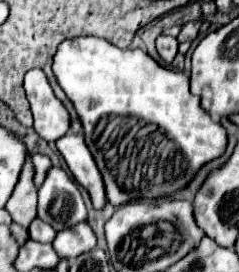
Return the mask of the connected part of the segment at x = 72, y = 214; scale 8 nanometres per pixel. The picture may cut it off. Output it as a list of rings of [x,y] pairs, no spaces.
[[[51,169],[39,189],[39,219],[55,231],[87,221],[87,207],[75,181],[63,169]]]

